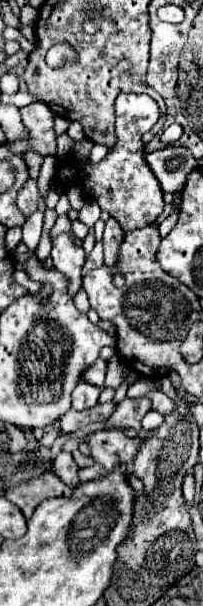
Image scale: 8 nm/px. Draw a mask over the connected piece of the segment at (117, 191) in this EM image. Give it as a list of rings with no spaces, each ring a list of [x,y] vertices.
[[[122,93],[116,101],[116,143],[114,151],[110,151],[100,163],[78,163],[78,165],[66,165],[60,163],[58,171],[52,179],[52,183],[62,185],[68,179],[80,181],[86,185],[86,189],[80,189],[84,197],[94,199],[102,211],[108,211],[110,217],[114,217],[124,231],[142,229],[146,225],[152,225],[154,219],[164,211],[164,191],[158,185],[158,179],[150,171],[144,159],[144,143],[142,135],[150,131],[158,121],[158,105],[150,95],[134,95],[134,93]]]

